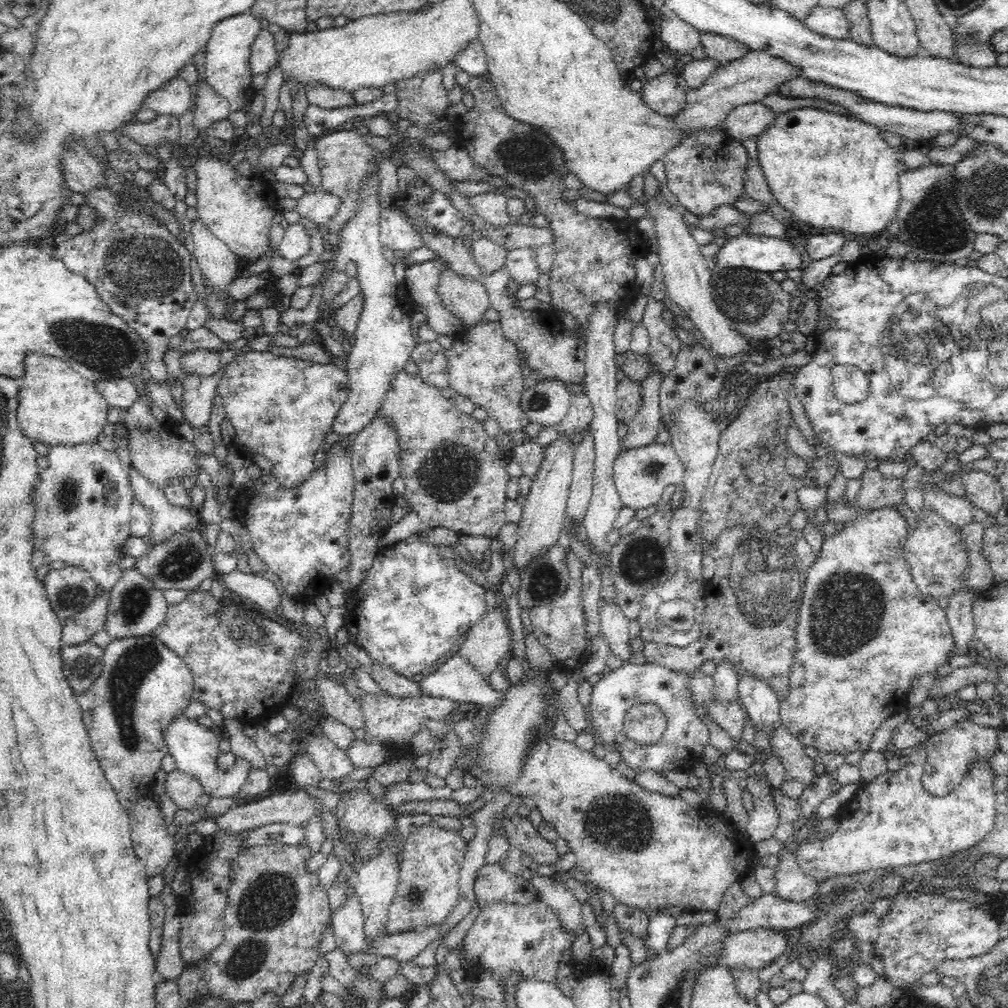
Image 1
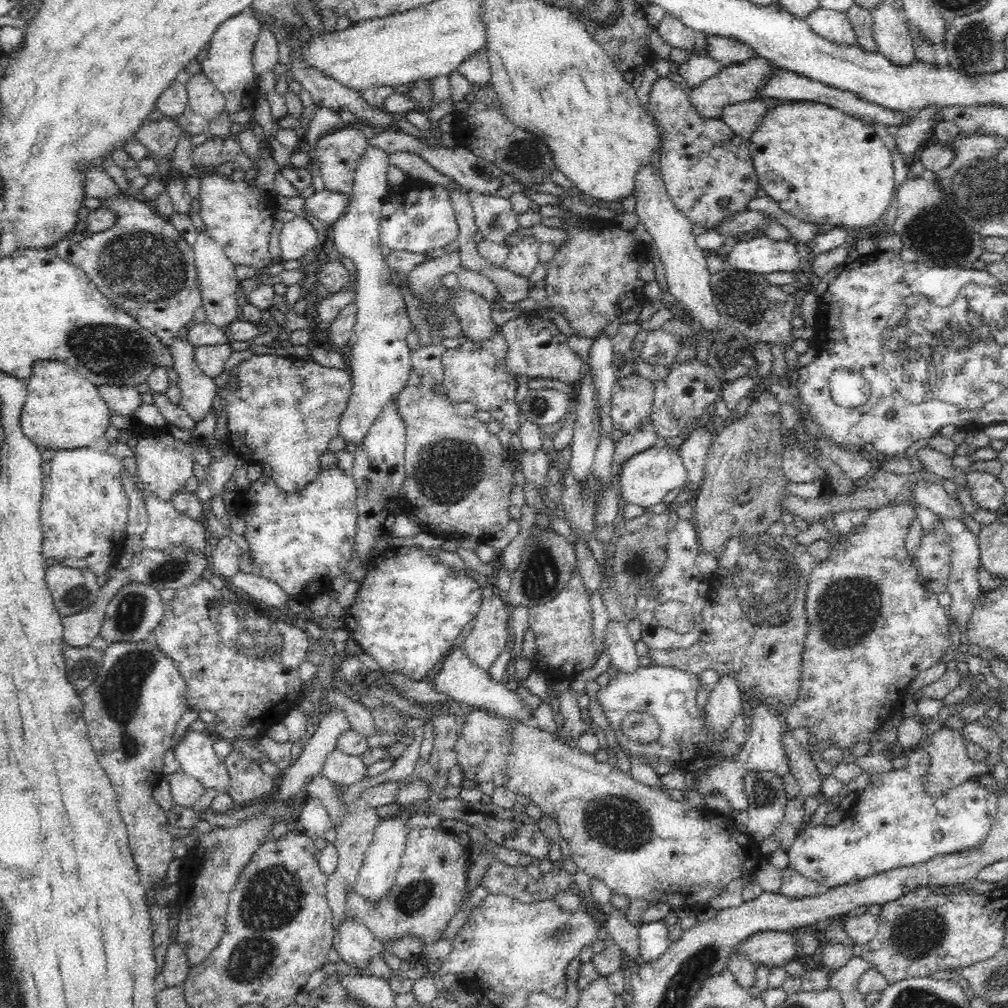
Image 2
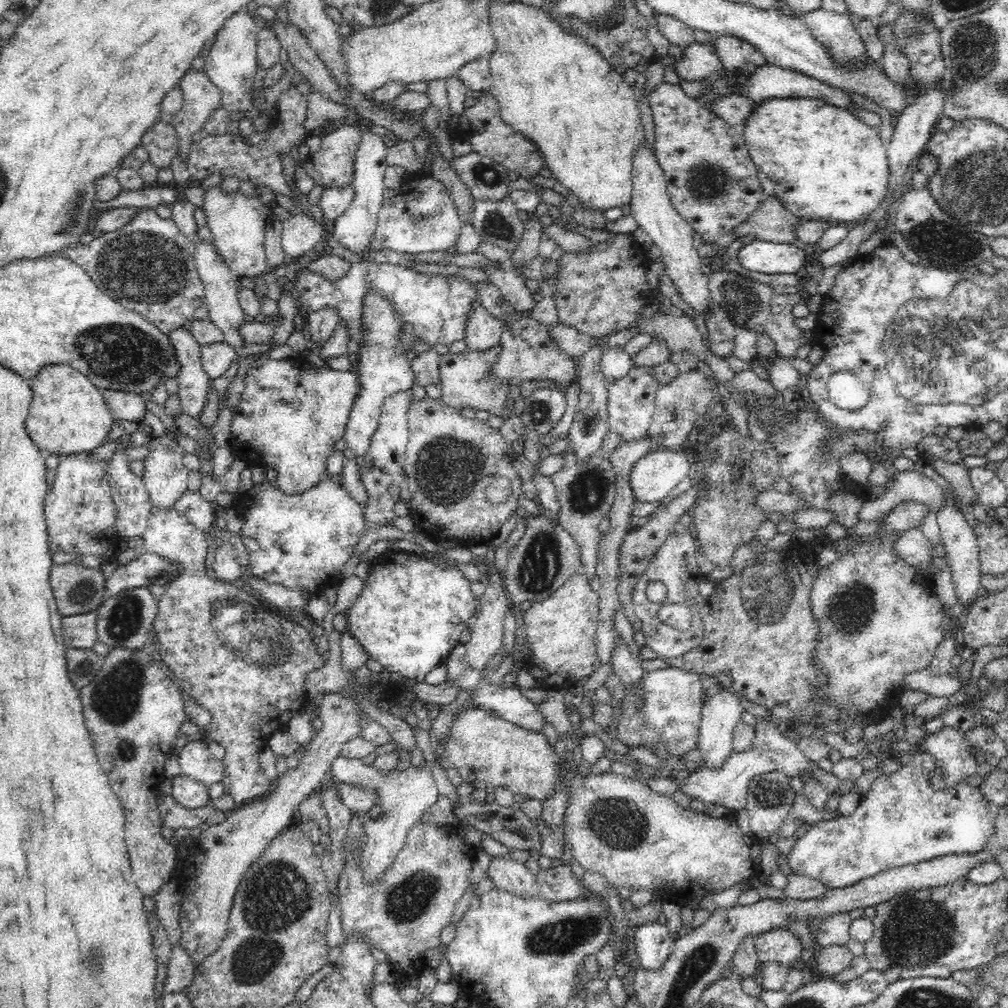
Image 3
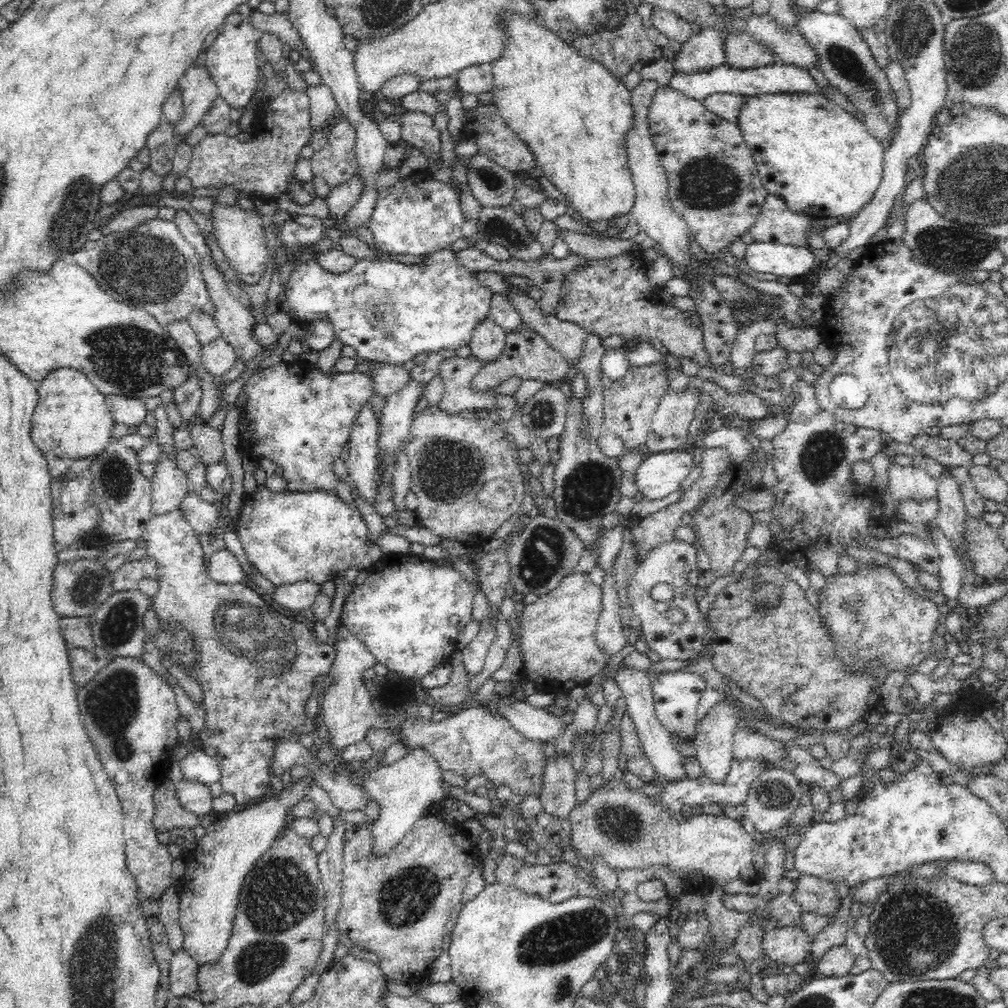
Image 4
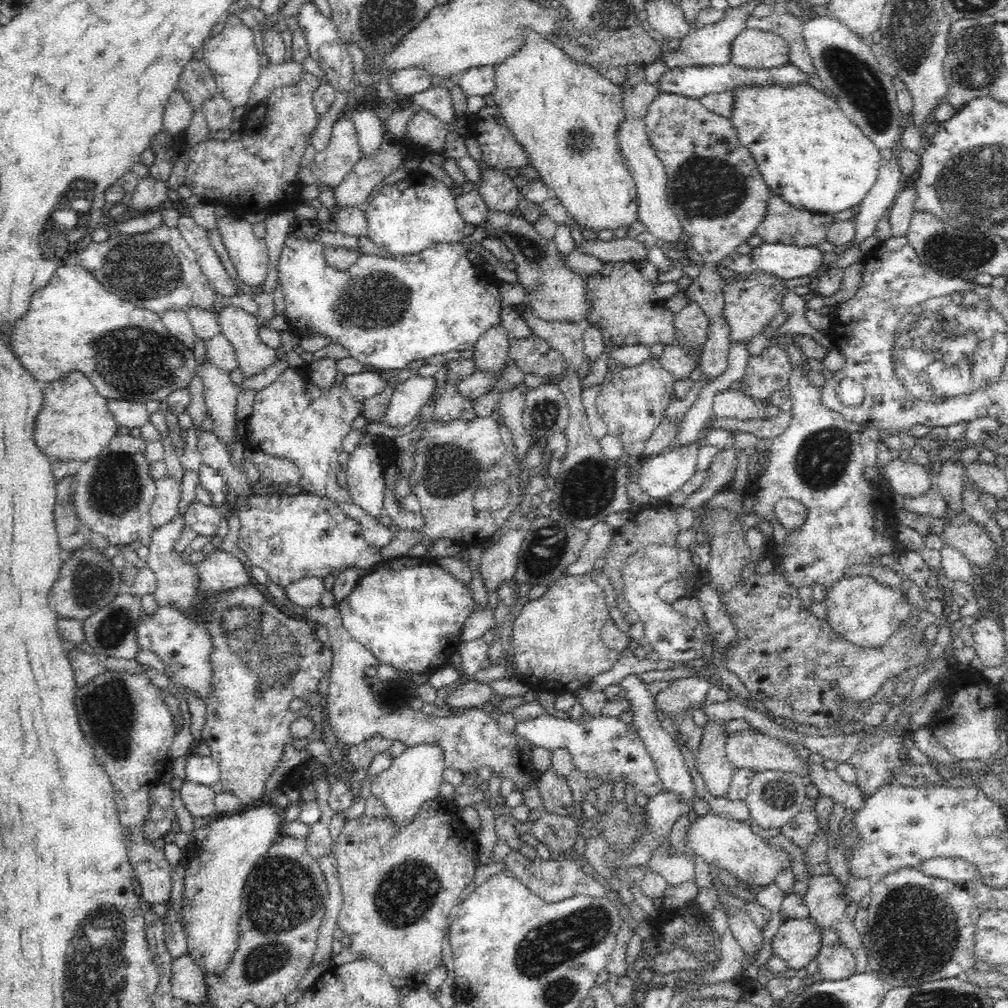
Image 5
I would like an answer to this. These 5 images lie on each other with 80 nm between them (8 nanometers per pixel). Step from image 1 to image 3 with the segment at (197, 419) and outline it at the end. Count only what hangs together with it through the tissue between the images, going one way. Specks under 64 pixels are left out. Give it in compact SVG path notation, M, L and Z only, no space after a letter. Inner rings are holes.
M188 325L172 330L169 339L176 352L178 365L181 366L181 374L177 378L177 396L182 405L182 412L198 419L206 406L213 382L202 367L201 344L190 334Z

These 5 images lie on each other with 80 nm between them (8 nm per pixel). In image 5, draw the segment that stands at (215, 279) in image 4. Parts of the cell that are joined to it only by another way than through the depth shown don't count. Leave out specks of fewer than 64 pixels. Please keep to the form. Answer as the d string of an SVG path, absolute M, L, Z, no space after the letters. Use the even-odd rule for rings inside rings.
M224 306L217 319L220 332L234 347L244 380L262 374L276 363L276 350L261 342L255 316L236 306Z

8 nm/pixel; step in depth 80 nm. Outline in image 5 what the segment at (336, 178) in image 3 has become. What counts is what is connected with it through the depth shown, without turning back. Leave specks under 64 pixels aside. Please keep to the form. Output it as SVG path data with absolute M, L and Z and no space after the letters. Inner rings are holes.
M340 117L333 124L328 145L310 164L312 173L319 182L335 189L363 156L360 147L354 123Z

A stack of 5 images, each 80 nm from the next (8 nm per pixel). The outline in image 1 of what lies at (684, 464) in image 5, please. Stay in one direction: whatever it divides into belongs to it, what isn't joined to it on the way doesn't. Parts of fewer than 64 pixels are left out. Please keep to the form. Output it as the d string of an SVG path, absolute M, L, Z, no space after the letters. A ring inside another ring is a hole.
M657 441L645 447L620 449L612 465L612 478L624 507L640 510L657 504L666 486L682 485L685 468L677 452L668 444Z

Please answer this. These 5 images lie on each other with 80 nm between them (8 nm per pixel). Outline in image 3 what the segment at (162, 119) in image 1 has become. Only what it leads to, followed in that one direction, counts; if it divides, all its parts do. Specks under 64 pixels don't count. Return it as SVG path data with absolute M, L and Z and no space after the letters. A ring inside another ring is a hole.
M156 121L141 138L141 146L149 152L149 161L158 168L170 167L179 152L179 138L174 126Z

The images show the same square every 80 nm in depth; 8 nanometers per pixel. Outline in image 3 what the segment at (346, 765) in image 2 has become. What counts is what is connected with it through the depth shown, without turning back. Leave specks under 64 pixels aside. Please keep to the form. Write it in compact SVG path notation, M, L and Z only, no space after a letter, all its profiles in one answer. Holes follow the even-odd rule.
M338 756L330 764L330 776L336 783L344 783L354 786L370 788L378 792L382 805L380 818L364 818L364 834L366 844L361 854L363 877L367 882L380 882L388 868L395 862L402 850L404 840L410 829L421 820L425 810L428 810L440 799L438 788L432 777L432 771L427 764L416 768L411 766L403 772L391 770L387 772L377 771L364 760L349 760L344 756Z

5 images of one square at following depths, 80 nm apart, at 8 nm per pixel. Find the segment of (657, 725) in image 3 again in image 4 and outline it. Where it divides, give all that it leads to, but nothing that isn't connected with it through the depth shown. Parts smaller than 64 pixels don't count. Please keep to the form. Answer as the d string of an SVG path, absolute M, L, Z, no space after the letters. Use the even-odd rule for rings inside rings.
M666 671L659 678L654 679L651 683L654 709L656 717L660 720L660 725L664 727L668 733L672 734L672 741L678 749L678 736L684 741L693 742L697 736L699 720L698 720L698 702L702 690L706 688L706 680L697 673L677 671Z

